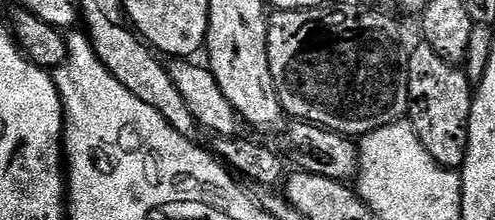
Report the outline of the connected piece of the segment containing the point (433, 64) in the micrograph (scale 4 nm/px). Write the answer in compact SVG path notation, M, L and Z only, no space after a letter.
M418 44L410 49L407 54L409 64L409 113L407 120L415 128L423 148L431 152L431 160L448 170L460 171L465 165L467 148L469 147L469 121L471 120L471 108L473 107L474 87L464 69L458 68L454 63L443 60L435 48Z

